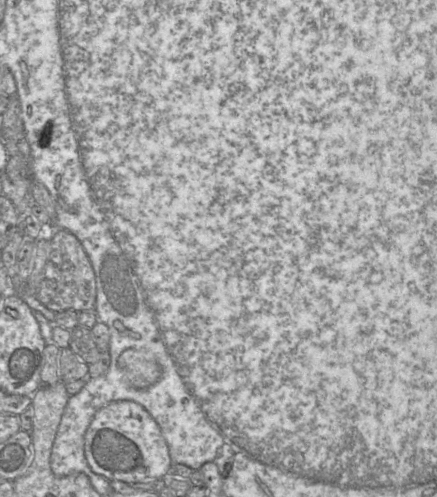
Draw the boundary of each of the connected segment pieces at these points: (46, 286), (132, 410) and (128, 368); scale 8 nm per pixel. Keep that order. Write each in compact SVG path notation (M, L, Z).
M58 227L53 228L55 231L53 230L49 235L49 256L35 297L54 312L95 309L95 273L82 244L71 232L65 229L59 229Z
M129 400L111 402L96 412L85 433L84 453L91 470L109 481L163 479L173 464L157 422L142 405Z
M126 349L118 358L118 366L128 382L138 389L153 385L161 377L161 367L154 356L145 350Z

